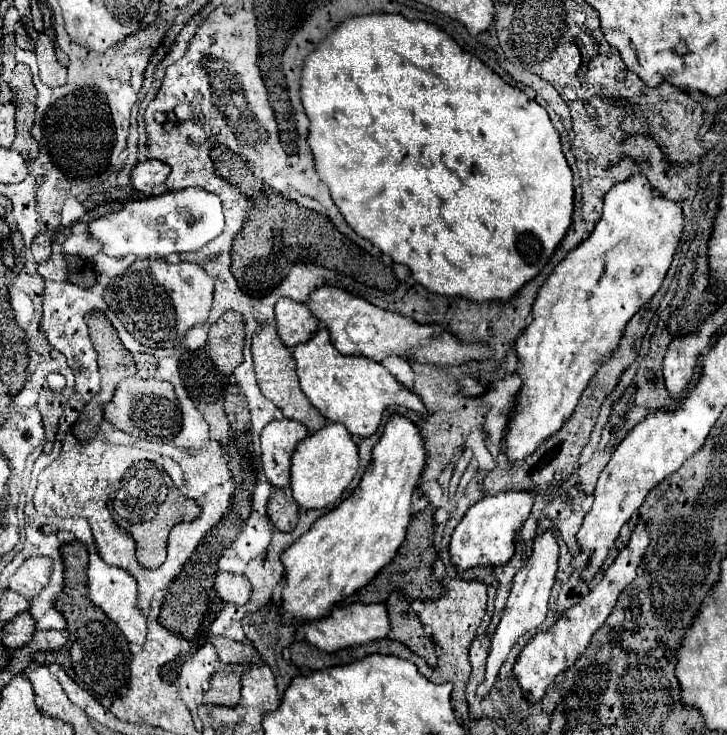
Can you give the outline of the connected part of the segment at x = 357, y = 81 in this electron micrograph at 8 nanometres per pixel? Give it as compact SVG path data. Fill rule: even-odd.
M364 15L364 17L354 17L354 19L346 19L344 25L338 25L338 29L334 29L320 45L314 53L310 53L310 57L306 59L306 65L304 65L304 71L302 71L302 105L306 109L306 115L310 119L310 133L308 133L308 145L314 153L314 159L316 159L316 171L320 175L320 179L328 185L330 193L332 193L332 199L334 203L338 205L340 213L344 215L346 223L364 239L368 239L372 245L380 247L382 253L390 255L394 263L404 263L412 277L424 285L430 293L436 293L436 295L444 295L444 297L460 297L460 299L468 299L468 301L474 301L474 303L486 303L486 301L502 301L502 303L508 303L516 293L518 289L522 289L528 281L532 281L534 277L540 275L540 271L544 269L544 265L550 261L550 257L554 255L556 247L560 245L560 241L566 237L566 231L568 227L572 225L572 213L574 213L574 183L572 183L572 169L568 167L566 163L566 157L560 149L560 135L558 131L554 129L548 113L544 107L540 107L536 101L528 99L520 89L504 83L492 69L488 69L480 59L476 59L474 55L466 53L462 47L458 47L458 43L448 37L442 29L430 25L430 23L424 23L424 21L408 21L404 19L402 15Z

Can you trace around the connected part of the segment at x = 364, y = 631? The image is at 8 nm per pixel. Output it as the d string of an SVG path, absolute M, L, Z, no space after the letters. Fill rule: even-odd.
M352 603L348 607L334 607L332 613L326 619L314 621L314 623L304 623L304 633L306 633L306 641L316 645L320 651L340 651L346 647L354 647L354 645L364 645L376 639L384 639L390 631L390 621L388 621L388 609L382 603Z

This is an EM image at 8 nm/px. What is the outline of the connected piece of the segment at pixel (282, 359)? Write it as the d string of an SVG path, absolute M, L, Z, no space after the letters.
M264 325L260 331L256 331L256 335L252 337L252 357L254 357L256 379L258 379L260 391L282 411L286 419L300 421L302 425L306 425L310 433L326 425L326 419L322 417L322 413L318 413L318 409L314 409L314 405L302 393L298 385L298 377L296 377L296 365L294 365L292 351L280 341L274 325Z

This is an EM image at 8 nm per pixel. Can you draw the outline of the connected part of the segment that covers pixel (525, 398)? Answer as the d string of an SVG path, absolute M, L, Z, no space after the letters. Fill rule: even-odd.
M632 175L608 191L604 197L604 213L594 231L564 261L556 265L552 275L540 287L532 307L532 323L524 329L522 337L516 343L516 373L522 377L522 389L518 395L518 411L506 429L508 457L512 461L534 453L534 449L538 449L546 437L554 435L566 417L570 417L590 377L616 351L626 323L660 289L664 275L672 263L672 255L680 241L682 229L684 217L680 203L670 201L662 195L654 195L654 189L644 175Z

